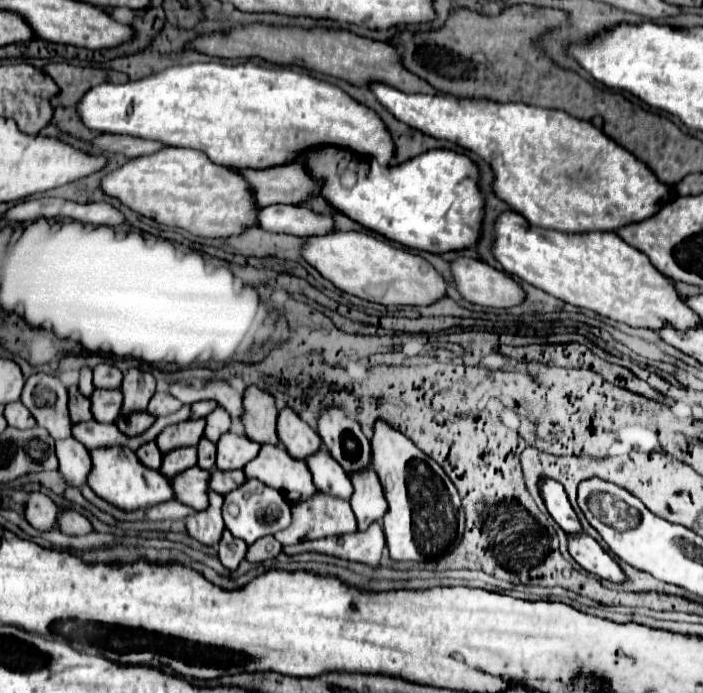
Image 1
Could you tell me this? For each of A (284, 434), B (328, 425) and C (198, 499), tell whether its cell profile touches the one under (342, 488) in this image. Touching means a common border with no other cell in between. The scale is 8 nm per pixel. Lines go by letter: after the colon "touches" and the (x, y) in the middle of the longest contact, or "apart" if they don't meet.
A: touches (313, 453)
B: touches (336, 460)
C: apart

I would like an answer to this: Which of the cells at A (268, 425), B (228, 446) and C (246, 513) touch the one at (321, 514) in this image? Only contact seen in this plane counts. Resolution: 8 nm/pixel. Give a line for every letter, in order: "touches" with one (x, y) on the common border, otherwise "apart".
A: apart
B: apart
C: touches (288, 524)

